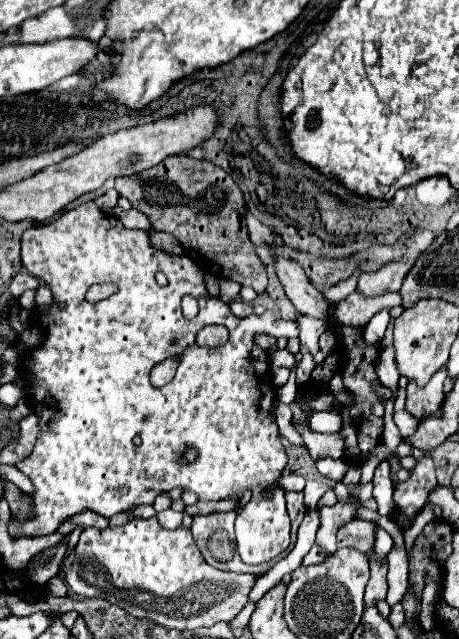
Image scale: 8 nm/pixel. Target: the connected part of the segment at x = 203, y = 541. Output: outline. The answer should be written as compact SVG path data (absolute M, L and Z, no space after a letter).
M213 512L207 516L193 516L191 532L193 538L205 558L207 564L219 570L237 570L237 572L257 572L265 574L284 556L260 565L245 564L239 558L235 548L235 532L233 532L235 512Z

